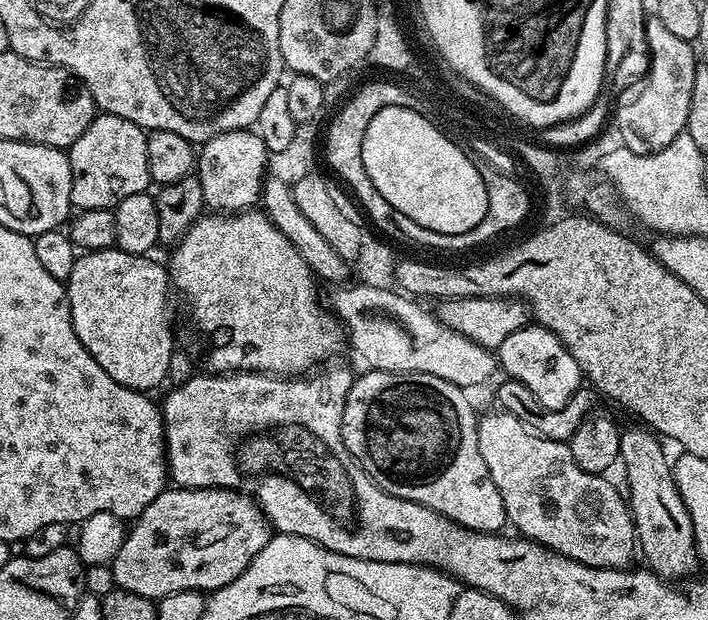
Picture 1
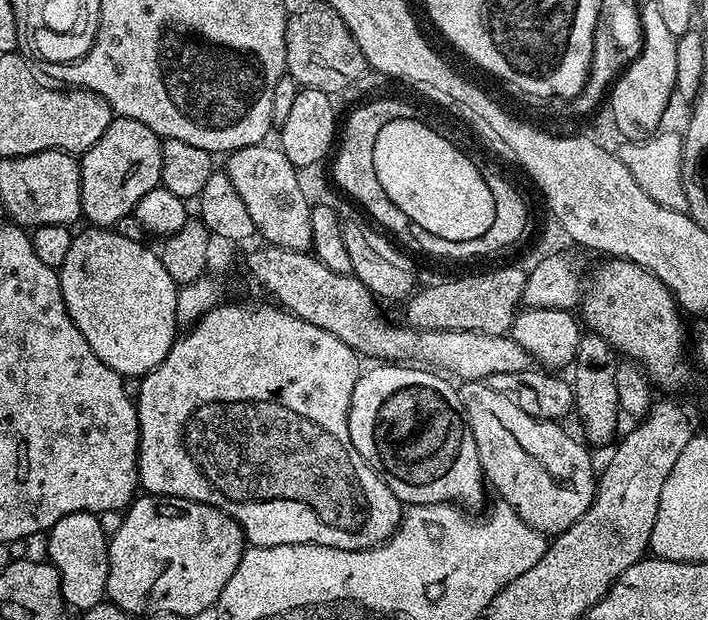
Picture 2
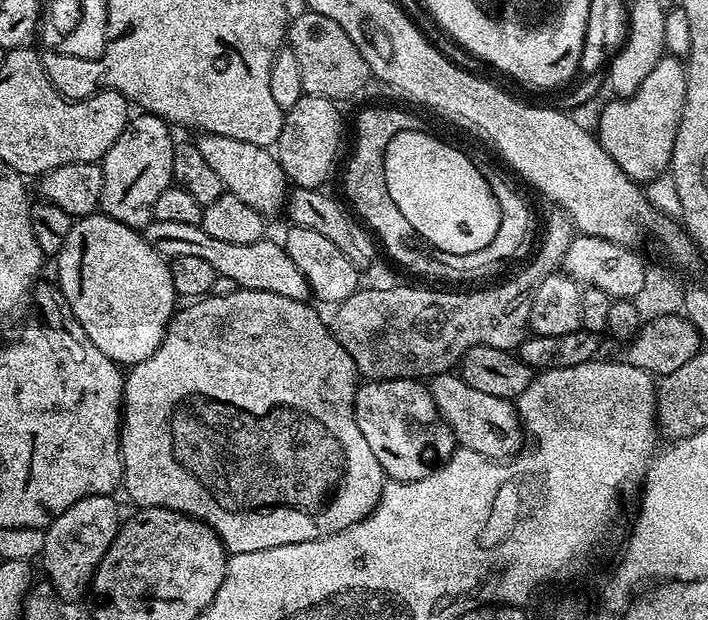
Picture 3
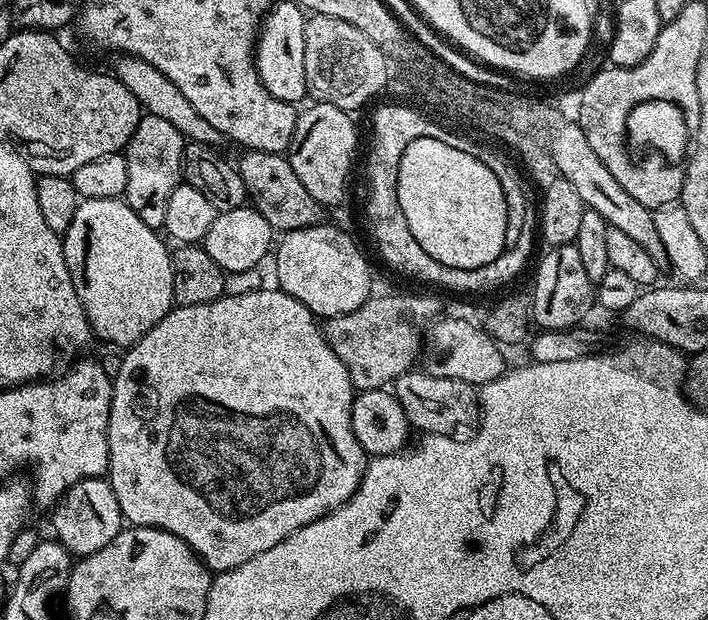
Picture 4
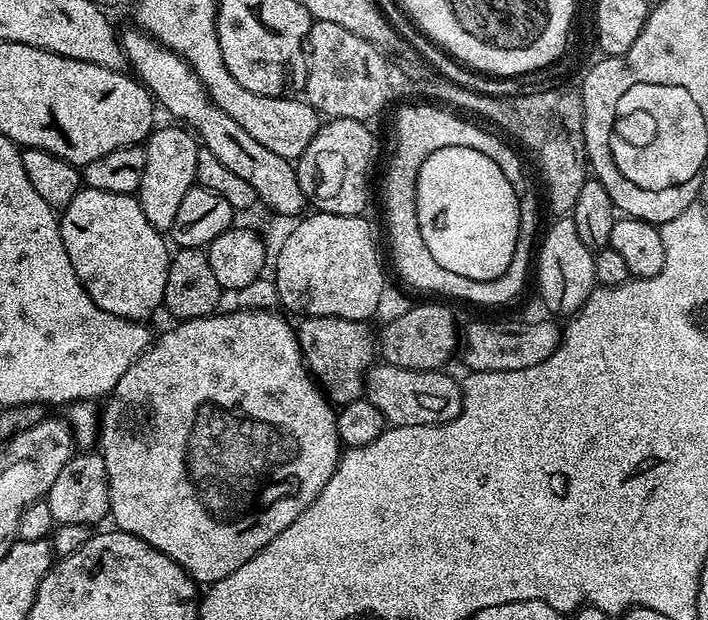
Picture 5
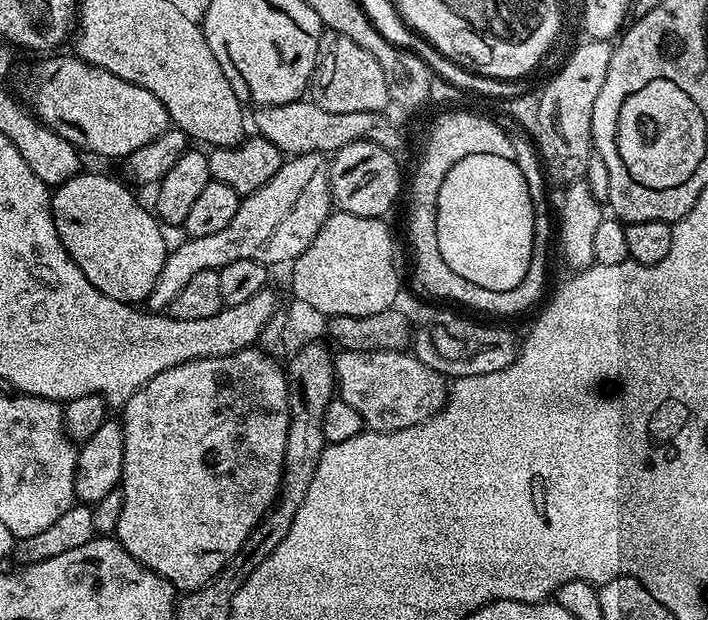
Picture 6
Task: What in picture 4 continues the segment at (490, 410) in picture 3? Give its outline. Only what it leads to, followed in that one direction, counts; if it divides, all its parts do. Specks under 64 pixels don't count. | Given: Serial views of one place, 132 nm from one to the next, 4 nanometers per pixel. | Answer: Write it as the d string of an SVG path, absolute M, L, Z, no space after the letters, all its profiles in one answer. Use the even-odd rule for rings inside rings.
M413 370L402 374L394 382L394 391L402 410L406 414L409 425L417 428L417 433L428 433L434 436L450 436L459 433L459 428L471 429L480 422L480 397L477 389L466 382L458 382L458 378L434 378L434 374L423 370Z

